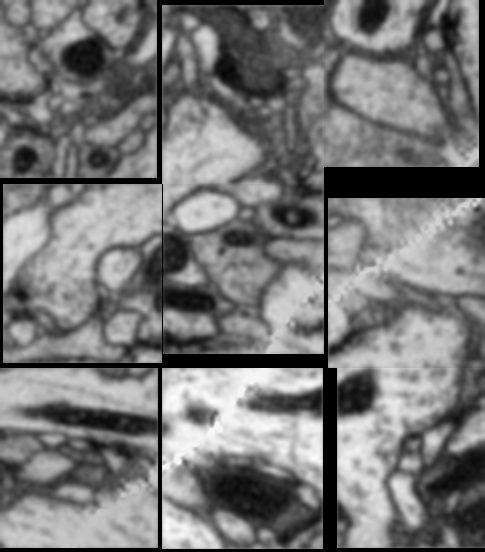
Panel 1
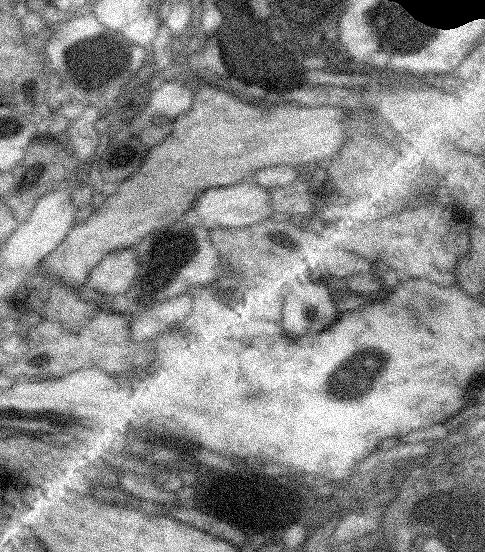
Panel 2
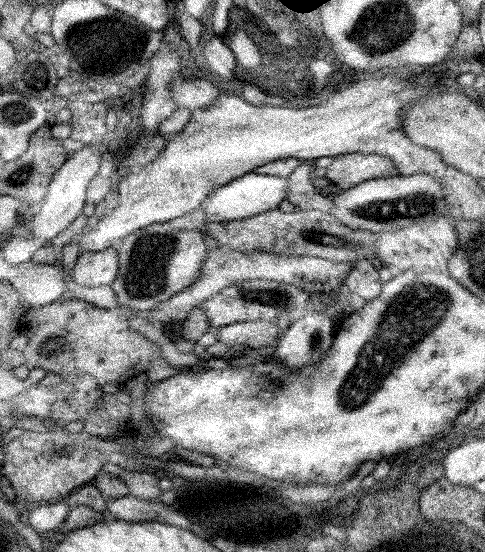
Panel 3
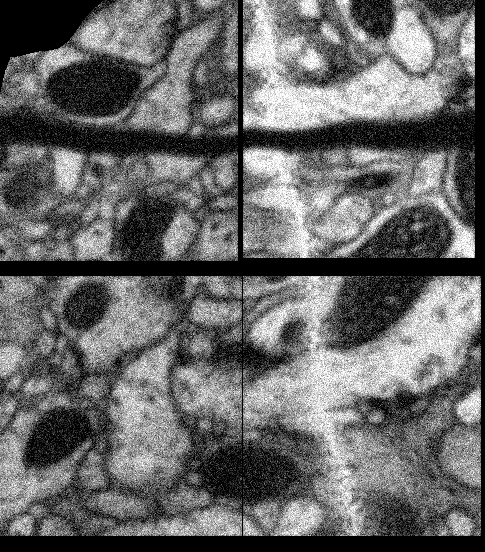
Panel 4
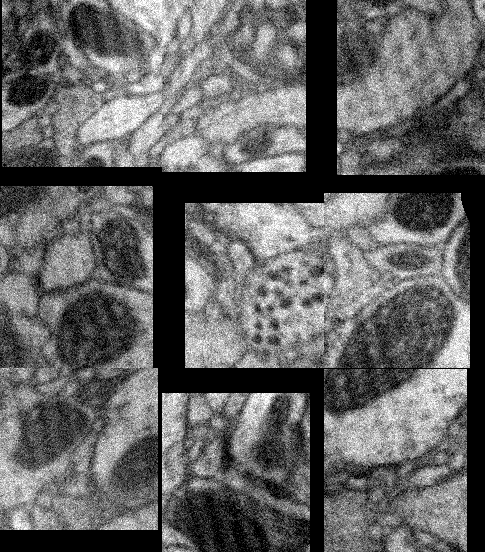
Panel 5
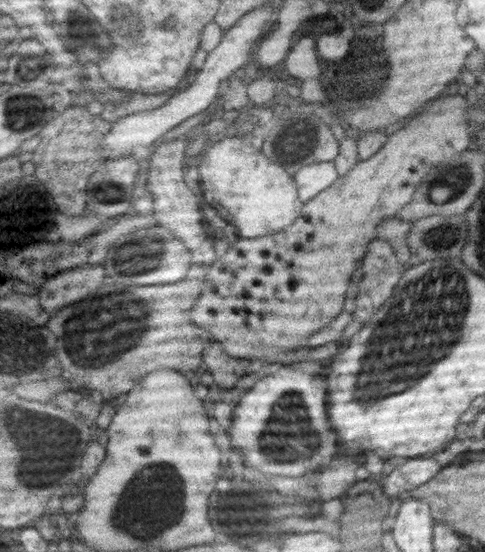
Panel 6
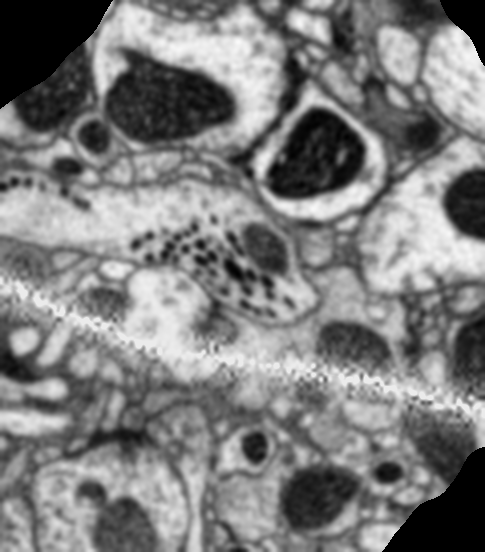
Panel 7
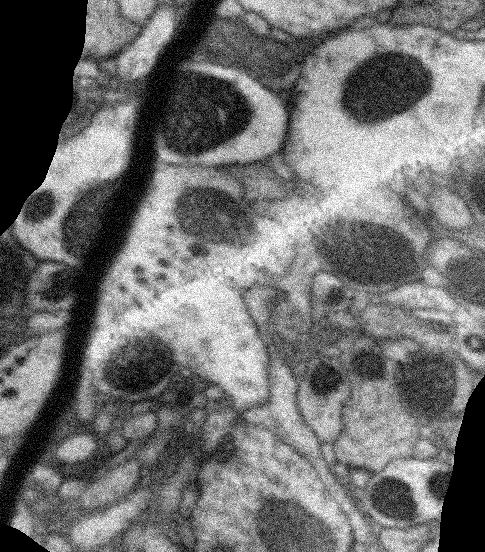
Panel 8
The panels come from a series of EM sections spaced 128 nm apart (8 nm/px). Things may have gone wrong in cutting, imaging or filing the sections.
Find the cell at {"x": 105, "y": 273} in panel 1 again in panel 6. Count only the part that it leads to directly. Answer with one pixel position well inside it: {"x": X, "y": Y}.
{"x": 69, "y": 286}

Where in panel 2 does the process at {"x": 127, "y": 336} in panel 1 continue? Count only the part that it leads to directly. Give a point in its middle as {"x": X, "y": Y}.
{"x": 143, "y": 326}

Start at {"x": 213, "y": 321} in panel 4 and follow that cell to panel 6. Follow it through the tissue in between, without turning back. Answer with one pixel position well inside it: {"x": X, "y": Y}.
{"x": 224, "y": 371}

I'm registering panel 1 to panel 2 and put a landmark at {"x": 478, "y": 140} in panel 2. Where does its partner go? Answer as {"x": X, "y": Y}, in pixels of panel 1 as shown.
{"x": 445, "y": 136}

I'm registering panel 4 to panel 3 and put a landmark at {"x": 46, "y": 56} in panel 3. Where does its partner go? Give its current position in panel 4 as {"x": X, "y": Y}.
{"x": 33, "y": 106}

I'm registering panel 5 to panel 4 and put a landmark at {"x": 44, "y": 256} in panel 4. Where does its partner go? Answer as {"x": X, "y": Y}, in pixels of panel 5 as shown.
{"x": 30, "y": 268}

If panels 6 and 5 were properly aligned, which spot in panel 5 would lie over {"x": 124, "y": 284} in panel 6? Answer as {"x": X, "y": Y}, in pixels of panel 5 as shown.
{"x": 112, "y": 280}

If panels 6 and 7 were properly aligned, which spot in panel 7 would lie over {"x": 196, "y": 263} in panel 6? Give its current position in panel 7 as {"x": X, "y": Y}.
{"x": 264, "y": 328}

